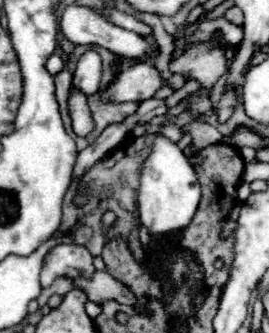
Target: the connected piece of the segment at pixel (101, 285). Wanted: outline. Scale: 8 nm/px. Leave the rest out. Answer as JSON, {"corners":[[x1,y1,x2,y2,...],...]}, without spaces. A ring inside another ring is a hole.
{"corners":[[96,271,92,279,78,277,78,279,74,279,74,283,78,289,82,289,88,295,90,301,94,301,98,305,102,305,104,301,112,301,112,299,122,305,130,305,130,307,138,305,138,297,124,283,116,281,106,271]]}

